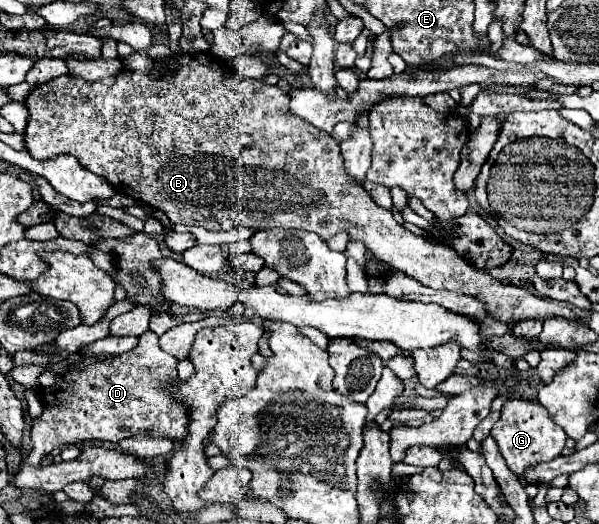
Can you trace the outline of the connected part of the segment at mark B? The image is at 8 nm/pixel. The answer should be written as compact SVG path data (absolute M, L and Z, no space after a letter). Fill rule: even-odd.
M186 53L186 55L170 57L170 63L172 63L172 69L176 71L176 77L166 79L166 81L162 81L156 73L140 73L140 71L126 71L124 69L122 73L118 73L114 77L108 77L108 79L102 79L102 81L94 81L94 83L84 81L80 77L72 77L72 75L62 75L62 77L50 81L50 85L40 85L38 89L34 89L26 97L26 107L28 107L30 115L28 115L28 127L26 127L26 133L24 133L24 141L26 141L28 153L34 159L50 159L50 157L60 155L60 153L70 153L70 155L78 157L78 161L86 169L90 169L96 175L102 175L106 181L110 181L110 185L116 191L126 193L126 195L130 195L130 197L150 205L152 209L164 211L168 215L168 219L172 221L172 225L200 225L200 227L204 227L208 231L230 231L230 229L236 229L236 227L250 227L250 229L276 229L276 227L282 227L282 229L304 229L304 231L318 233L324 241L332 239L338 233L348 233L350 241L362 241L366 245L366 249L378 261L388 263L388 265L392 265L396 269L402 269L406 275L416 277L424 285L430 285L434 289L446 289L446 291L464 293L464 295L470 295L470 297L474 297L478 301L484 301L486 303L486 311L490 313L490 317L494 321L502 321L506 325L514 325L514 323L520 323L520 321L526 321L526 319L540 319L540 321L544 321L546 317L564 317L564 319L570 319L570 321L578 321L578 315L570 307L562 305L560 301L536 297L536 295L532 295L522 285L502 283L502 281L494 279L488 271L478 269L470 259L462 257L452 247L446 247L446 245L440 245L440 243L432 243L432 241L428 241L424 237L418 237L418 235L410 233L406 227L402 227L394 219L394 215L388 209L378 207L364 189L354 189L354 185L350 185L350 181L346 181L346 173L342 173L342 153L340 153L338 141L334 137L330 137L328 133L316 129L314 125L310 125L310 123L294 117L292 113L288 113L288 109L286 109L286 101L290 101L288 93L278 89L278 87L274 87L274 85L266 85L266 77L264 79L248 79L242 73L234 71L232 67L228 67L226 61L218 59L212 53L192 53L192 55Z

